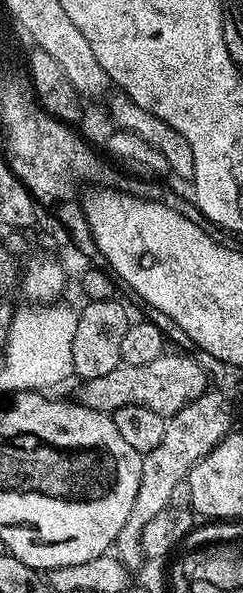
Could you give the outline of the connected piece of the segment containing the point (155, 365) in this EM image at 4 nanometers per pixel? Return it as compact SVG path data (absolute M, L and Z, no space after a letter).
M163 352L161 357L152 359L152 363L143 365L117 365L108 375L99 375L97 379L81 382L77 404L88 407L97 413L113 415L120 407L135 405L148 407L148 411L156 411L164 418L176 415L188 403L192 403L201 393L207 392L206 373L202 365L192 355L181 352Z

